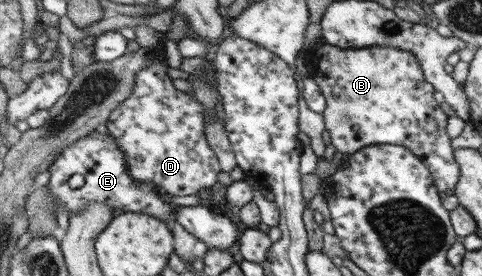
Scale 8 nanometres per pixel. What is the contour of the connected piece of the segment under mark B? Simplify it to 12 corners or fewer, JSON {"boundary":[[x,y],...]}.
{"boundary":[[408,51],[301,56],[346,156],[404,147],[439,196],[459,168],[448,117]]}

